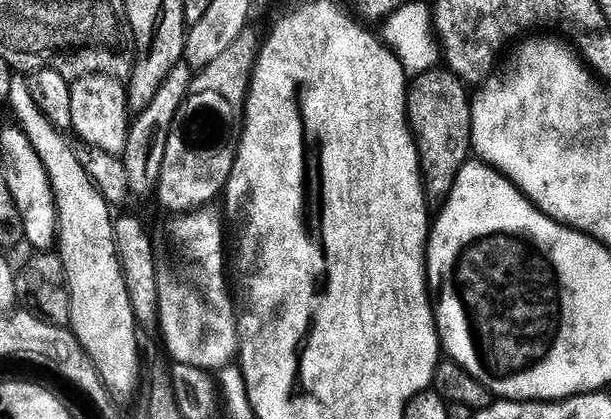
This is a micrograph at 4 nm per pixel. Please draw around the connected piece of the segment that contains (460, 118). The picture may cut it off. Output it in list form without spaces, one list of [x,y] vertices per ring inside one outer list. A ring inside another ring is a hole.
[[[427,71],[418,75],[408,87],[407,124],[419,147],[419,170],[423,173],[423,190],[428,203],[442,204],[451,193],[471,145],[471,103],[466,87],[450,71]]]

